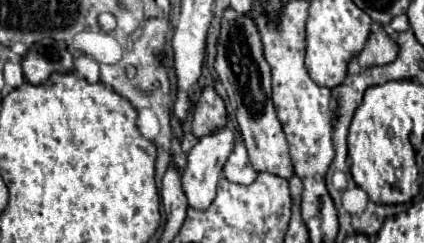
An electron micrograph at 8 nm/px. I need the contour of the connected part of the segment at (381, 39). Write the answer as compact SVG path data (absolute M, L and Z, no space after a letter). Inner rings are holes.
M380 27L374 31L362 49L362 53L350 61L348 73L360 73L360 69L366 69L368 65L386 65L396 59L396 43L388 37L388 33Z

